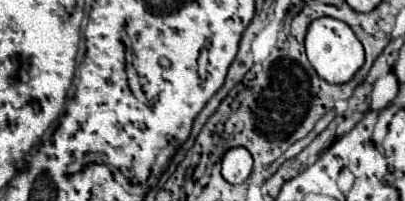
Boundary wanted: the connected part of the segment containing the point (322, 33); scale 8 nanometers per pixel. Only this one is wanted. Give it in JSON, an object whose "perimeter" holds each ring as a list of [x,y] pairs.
{"perimeter":[[[333,17],[315,19],[309,25],[307,37],[305,37],[305,47],[307,47],[307,57],[309,57],[311,65],[313,65],[313,69],[327,83],[341,85],[341,83],[351,81],[353,75],[365,63],[365,51],[363,51],[361,41],[355,37],[355,33],[351,31],[351,27],[347,23],[343,23],[339,19],[333,19]]]}

